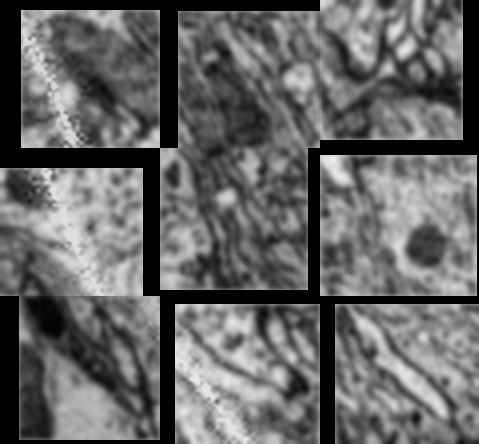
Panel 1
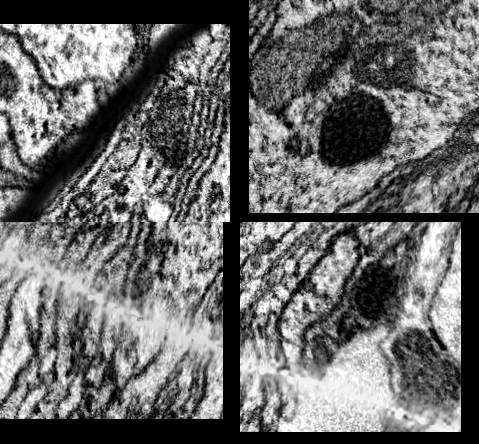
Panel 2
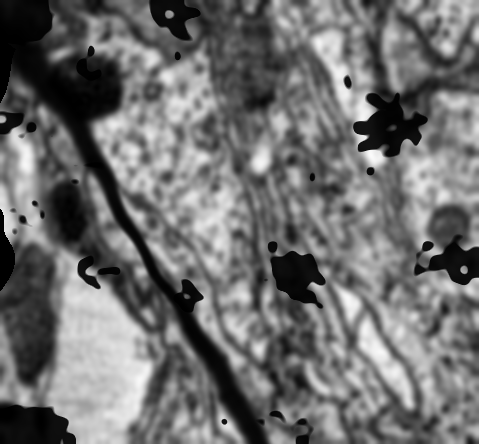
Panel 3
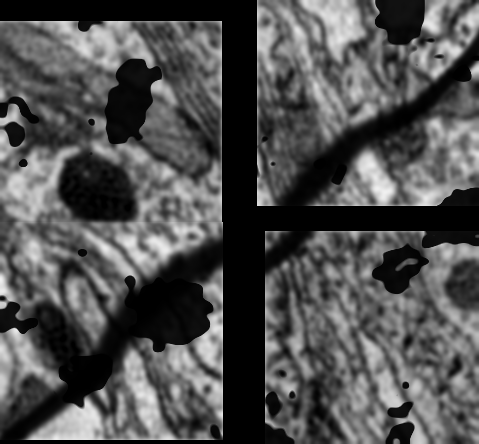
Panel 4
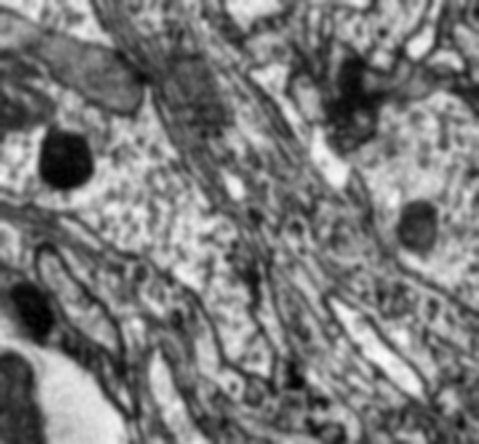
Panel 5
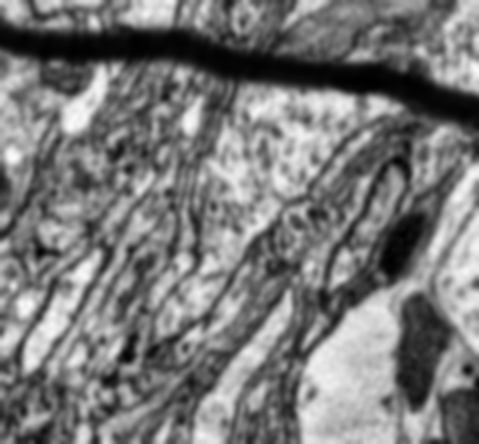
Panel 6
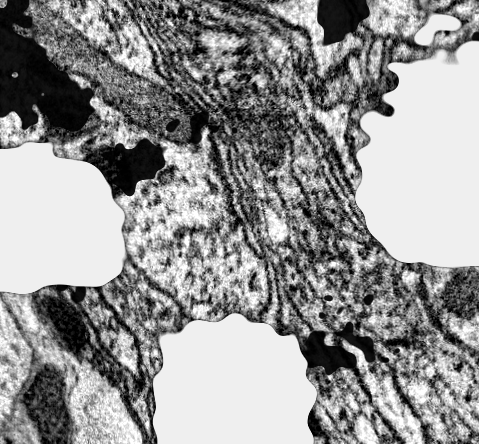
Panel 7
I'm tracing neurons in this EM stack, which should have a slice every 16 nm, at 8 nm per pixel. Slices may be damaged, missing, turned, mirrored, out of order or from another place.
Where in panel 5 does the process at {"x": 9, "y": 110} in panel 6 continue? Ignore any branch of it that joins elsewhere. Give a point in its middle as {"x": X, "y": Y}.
{"x": 446, "y": 196}

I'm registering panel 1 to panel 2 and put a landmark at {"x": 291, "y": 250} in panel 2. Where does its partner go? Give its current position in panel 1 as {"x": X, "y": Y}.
{"x": 78, "y": 291}

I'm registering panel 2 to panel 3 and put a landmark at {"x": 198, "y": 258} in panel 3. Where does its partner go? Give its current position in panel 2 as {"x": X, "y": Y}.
{"x": 211, "y": 281}

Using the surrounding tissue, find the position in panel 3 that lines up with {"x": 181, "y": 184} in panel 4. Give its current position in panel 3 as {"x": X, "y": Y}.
{"x": 167, "y": 68}

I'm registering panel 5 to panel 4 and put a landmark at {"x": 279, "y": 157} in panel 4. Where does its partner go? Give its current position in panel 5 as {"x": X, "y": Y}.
{"x": 173, "y": 102}

